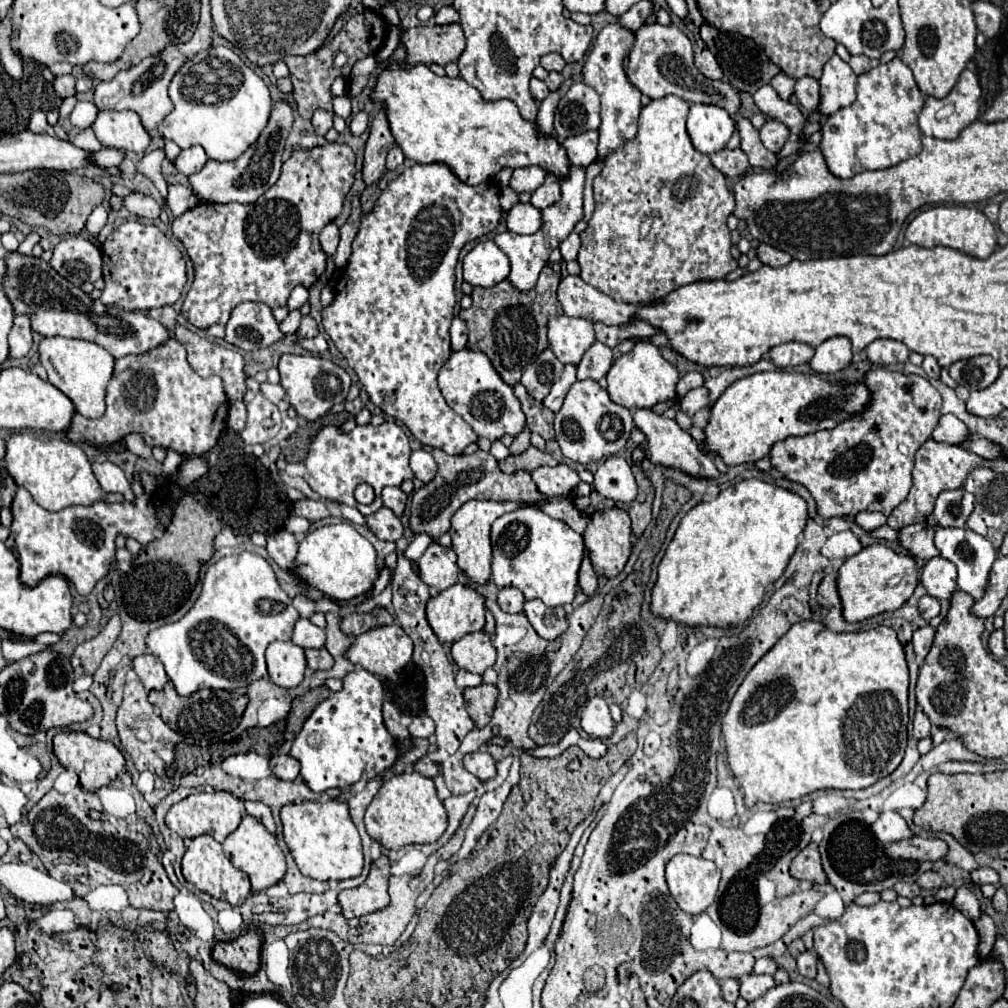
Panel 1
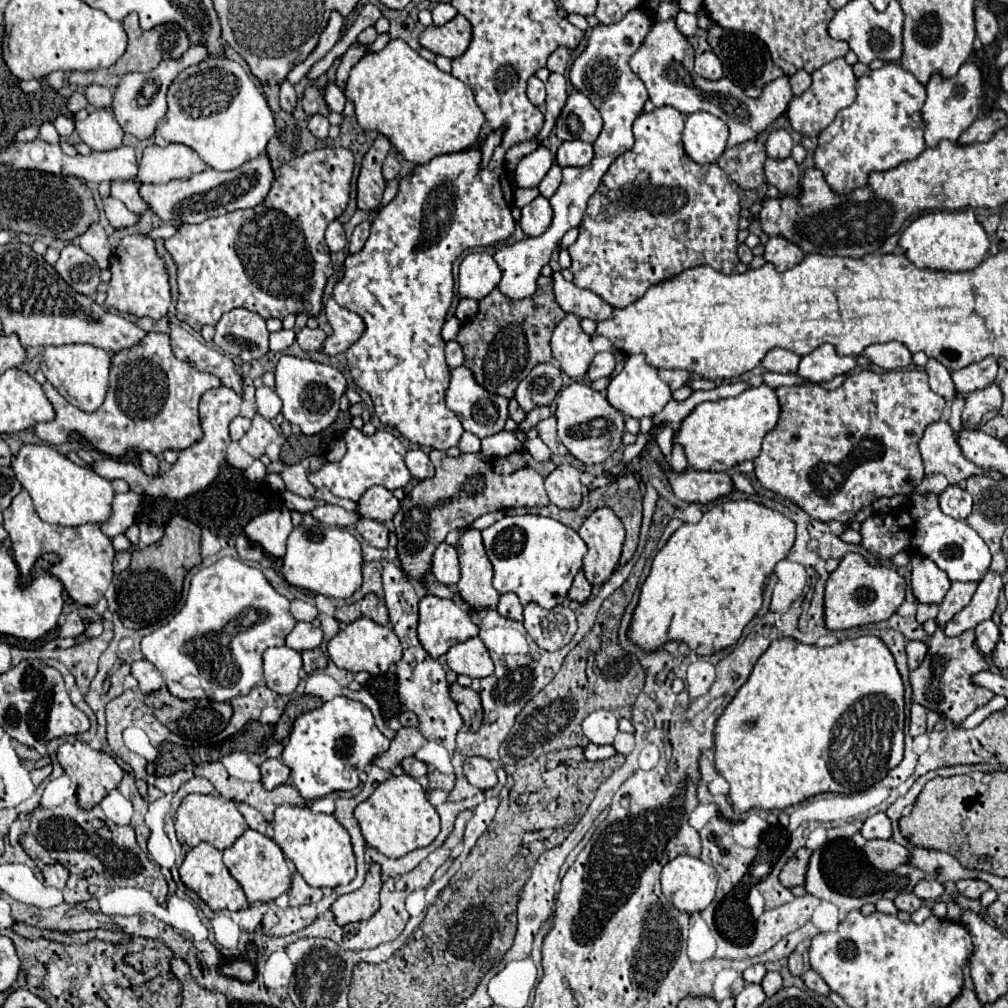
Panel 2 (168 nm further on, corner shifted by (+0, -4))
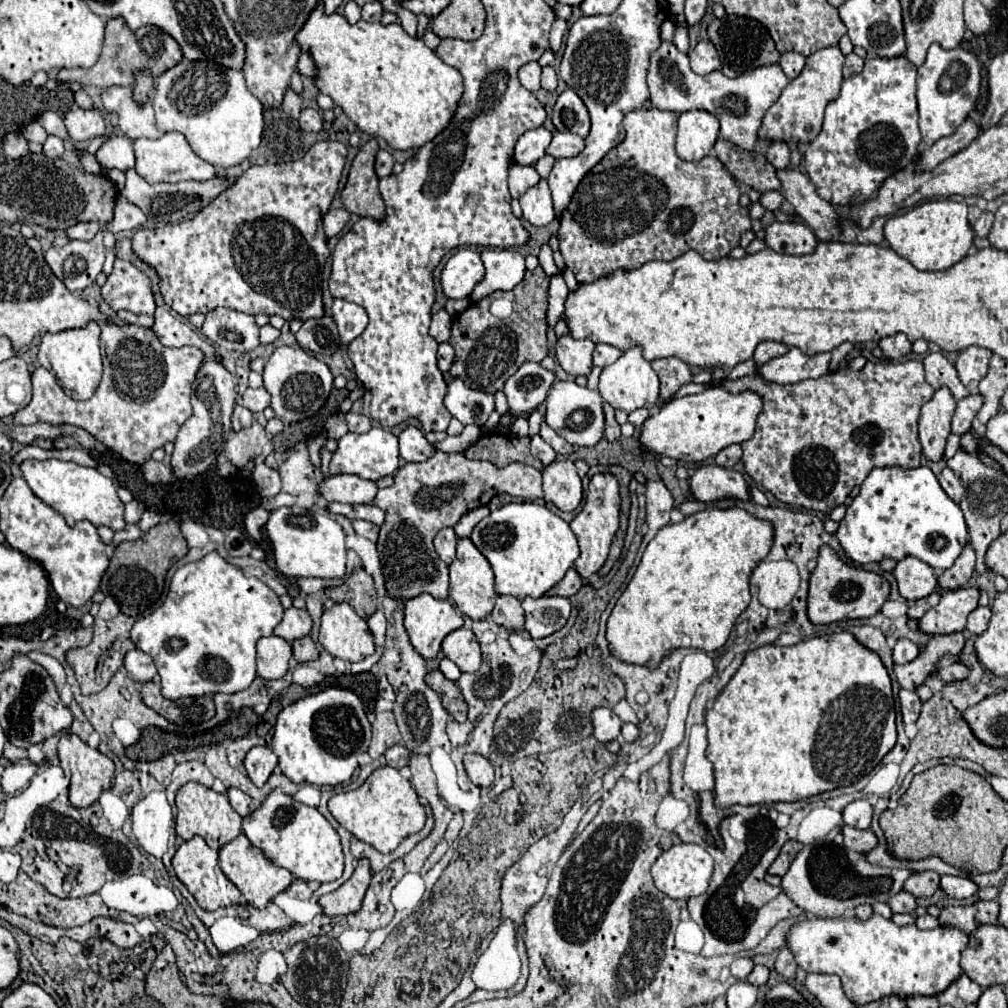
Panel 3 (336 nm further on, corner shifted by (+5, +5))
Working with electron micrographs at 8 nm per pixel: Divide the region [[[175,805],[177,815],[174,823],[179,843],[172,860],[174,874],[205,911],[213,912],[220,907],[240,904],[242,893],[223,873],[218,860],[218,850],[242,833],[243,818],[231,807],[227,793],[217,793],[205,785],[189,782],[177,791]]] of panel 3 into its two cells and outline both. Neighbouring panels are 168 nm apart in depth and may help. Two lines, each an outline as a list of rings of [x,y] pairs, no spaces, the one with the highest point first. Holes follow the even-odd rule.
[[[189,782],[179,788],[175,797],[177,815],[174,817],[175,830],[179,841],[187,841],[200,835],[212,849],[221,850],[223,845],[242,833],[243,818],[231,807],[227,793],[217,793],[212,788]]]
[[[195,835],[184,842],[179,841],[177,851],[173,855],[172,866],[179,881],[189,889],[199,907],[205,911],[213,912],[220,907],[229,907],[243,901],[241,891],[219,867],[218,850],[209,847],[200,835]]]

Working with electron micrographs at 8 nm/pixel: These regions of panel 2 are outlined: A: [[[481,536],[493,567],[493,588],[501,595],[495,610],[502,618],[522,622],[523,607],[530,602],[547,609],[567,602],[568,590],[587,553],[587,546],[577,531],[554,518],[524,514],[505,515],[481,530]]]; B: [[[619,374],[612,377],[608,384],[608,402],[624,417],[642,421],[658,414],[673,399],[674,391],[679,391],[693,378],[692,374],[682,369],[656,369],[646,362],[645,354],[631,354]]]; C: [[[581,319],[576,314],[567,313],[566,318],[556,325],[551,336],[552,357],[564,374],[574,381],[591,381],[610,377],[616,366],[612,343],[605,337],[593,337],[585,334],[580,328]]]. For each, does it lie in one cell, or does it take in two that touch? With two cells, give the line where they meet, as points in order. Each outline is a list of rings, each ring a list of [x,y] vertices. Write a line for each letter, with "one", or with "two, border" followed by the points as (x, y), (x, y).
A: two, border (501, 595), (512, 592), (522, 607)
B: two, border (659, 369), (657, 375), (673, 392)
C: two, border (612, 352), (600, 351), (591, 360), (587, 369), (586, 379)

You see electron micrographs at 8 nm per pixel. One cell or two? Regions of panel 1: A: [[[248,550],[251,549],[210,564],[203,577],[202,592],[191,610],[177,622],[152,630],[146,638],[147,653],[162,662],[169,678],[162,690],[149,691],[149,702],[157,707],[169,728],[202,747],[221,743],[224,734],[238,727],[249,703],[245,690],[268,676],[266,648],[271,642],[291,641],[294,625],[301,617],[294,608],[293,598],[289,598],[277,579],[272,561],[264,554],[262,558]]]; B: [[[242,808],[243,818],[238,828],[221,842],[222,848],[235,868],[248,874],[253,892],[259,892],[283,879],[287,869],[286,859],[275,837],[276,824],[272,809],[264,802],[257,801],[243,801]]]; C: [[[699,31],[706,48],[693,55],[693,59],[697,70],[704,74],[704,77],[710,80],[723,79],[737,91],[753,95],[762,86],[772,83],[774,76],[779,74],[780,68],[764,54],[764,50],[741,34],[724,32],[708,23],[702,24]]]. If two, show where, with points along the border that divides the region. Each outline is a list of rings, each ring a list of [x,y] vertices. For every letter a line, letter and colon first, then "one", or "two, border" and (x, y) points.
A: two, border (169, 682), (183, 696), (200, 688), (244, 690)
B: two, border (244, 813), (247, 812), (255, 817), (274, 835)
C: two, border (707, 46), (718, 62), (723, 78)

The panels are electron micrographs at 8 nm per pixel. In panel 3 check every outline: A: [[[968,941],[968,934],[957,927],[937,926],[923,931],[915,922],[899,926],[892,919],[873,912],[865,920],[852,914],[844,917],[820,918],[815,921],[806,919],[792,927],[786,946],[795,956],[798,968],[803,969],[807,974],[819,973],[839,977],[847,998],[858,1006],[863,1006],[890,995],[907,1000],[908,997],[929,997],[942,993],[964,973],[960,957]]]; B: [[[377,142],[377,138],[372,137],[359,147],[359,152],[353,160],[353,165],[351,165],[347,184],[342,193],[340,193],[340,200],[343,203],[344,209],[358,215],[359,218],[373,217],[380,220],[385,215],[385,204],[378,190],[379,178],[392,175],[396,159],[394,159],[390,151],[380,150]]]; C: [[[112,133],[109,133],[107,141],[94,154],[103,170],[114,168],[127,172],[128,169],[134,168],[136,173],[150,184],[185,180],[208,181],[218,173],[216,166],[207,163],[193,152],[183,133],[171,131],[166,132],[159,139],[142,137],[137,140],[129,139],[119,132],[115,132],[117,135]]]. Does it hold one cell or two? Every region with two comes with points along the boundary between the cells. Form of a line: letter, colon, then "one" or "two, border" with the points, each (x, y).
A: one
B: two, border (379, 149), (374, 160), (374, 171), (378, 178)
C: two, border (134, 140), (133, 154), (134, 167)

